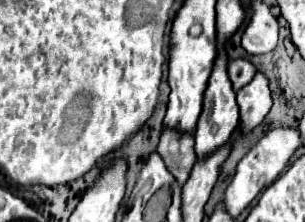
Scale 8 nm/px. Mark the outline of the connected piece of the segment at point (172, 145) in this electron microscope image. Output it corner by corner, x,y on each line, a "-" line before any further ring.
164,129
158,153
164,157
168,169
176,173
176,179
180,179
180,185
188,179
192,165
196,163
196,151
194,151
194,135
192,133
178,133
174,129

